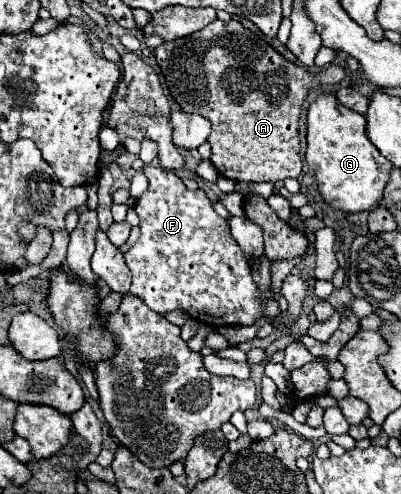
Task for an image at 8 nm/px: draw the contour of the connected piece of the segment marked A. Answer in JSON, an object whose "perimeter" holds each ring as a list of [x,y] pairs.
{"perimeter":[[[219,19],[211,21],[201,31],[187,37],[161,43],[155,49],[157,63],[165,75],[171,97],[187,113],[197,113],[211,123],[211,163],[221,177],[233,179],[237,183],[261,183],[261,181],[283,181],[287,177],[301,177],[301,157],[299,157],[299,115],[307,93],[317,85],[333,85],[345,77],[343,67],[331,65],[329,73],[311,75],[303,67],[289,63],[281,57],[269,43],[259,35],[245,29],[237,19],[223,23]]]}

